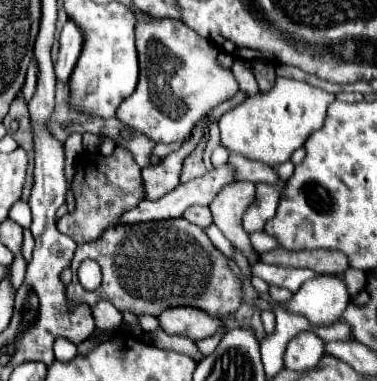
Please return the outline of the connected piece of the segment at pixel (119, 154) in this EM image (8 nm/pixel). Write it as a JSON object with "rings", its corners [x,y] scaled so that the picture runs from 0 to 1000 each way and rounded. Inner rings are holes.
{"rings":[[[308,383],[308,394],[286,415],[265,404],[239,404],[223,409],[218,420],[212,409],[202,425],[202,462],[191,472],[191,499],[202,514],[202,546],[196,556],[164,567],[149,593],[159,609],[191,609],[191,630],[202,640],[244,635],[276,604],[313,593],[318,567],[382,525],[371,436],[355,425],[350,404],[324,383]]]}

